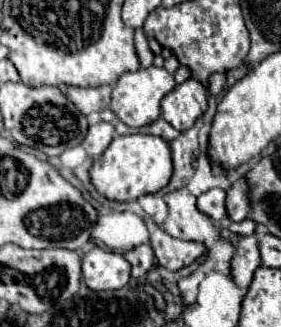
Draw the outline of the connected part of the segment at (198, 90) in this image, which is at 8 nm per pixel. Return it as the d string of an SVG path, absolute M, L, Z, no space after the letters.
M189 78L177 84L161 100L161 118L167 120L175 130L189 130L195 120L207 110L207 90L201 82Z

